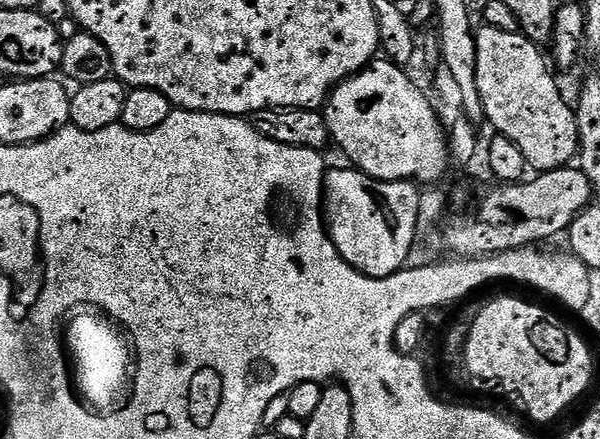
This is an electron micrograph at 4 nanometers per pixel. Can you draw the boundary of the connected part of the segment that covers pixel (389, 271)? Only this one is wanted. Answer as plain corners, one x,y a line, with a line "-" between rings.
355,166
336,168
324,177
324,223
338,254
362,274
378,278
393,276
406,265
411,246
416,242
416,223
421,189
411,180
376,180

